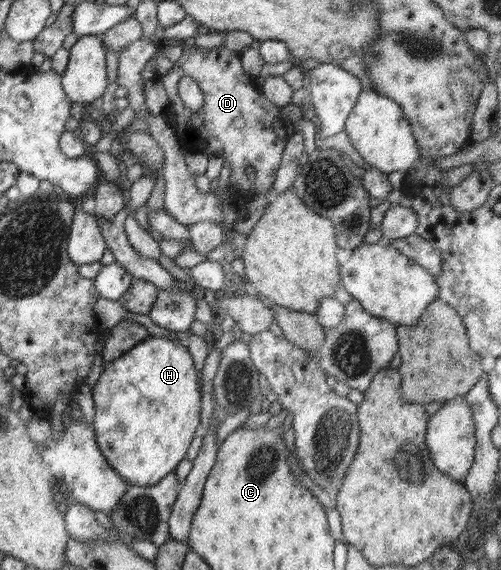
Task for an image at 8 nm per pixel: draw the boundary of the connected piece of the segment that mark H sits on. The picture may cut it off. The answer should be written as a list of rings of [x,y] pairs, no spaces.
[[[149,335],[117,359],[106,362],[92,389],[95,410],[92,426],[108,464],[131,486],[150,486],[161,481],[186,458],[192,439],[200,429],[201,397],[193,358],[184,343]]]

